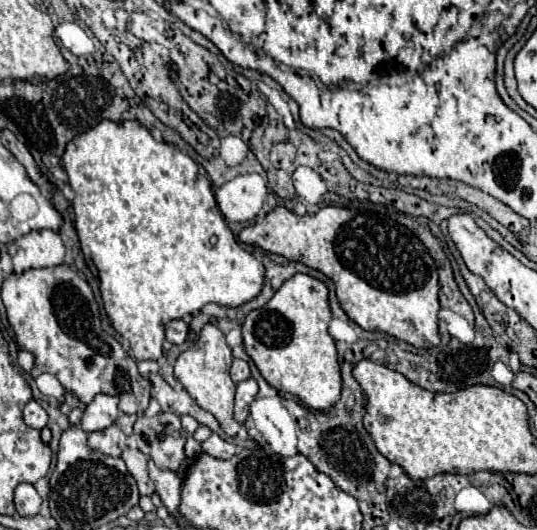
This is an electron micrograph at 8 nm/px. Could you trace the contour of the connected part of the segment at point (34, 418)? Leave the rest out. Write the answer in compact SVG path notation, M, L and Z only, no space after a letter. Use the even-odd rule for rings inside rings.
M29 401L23 409L23 415L25 415L25 423L33 429L43 429L47 425L47 413L45 409L37 403L37 401Z

